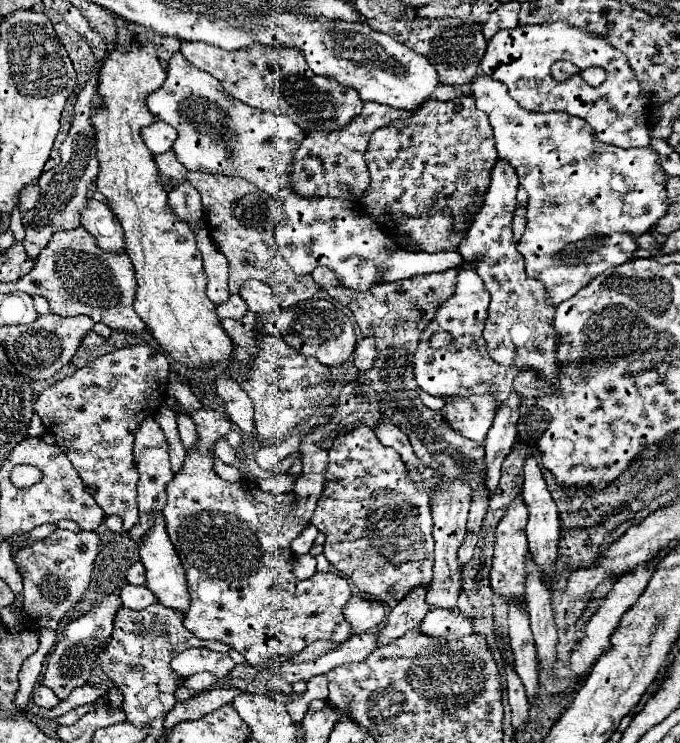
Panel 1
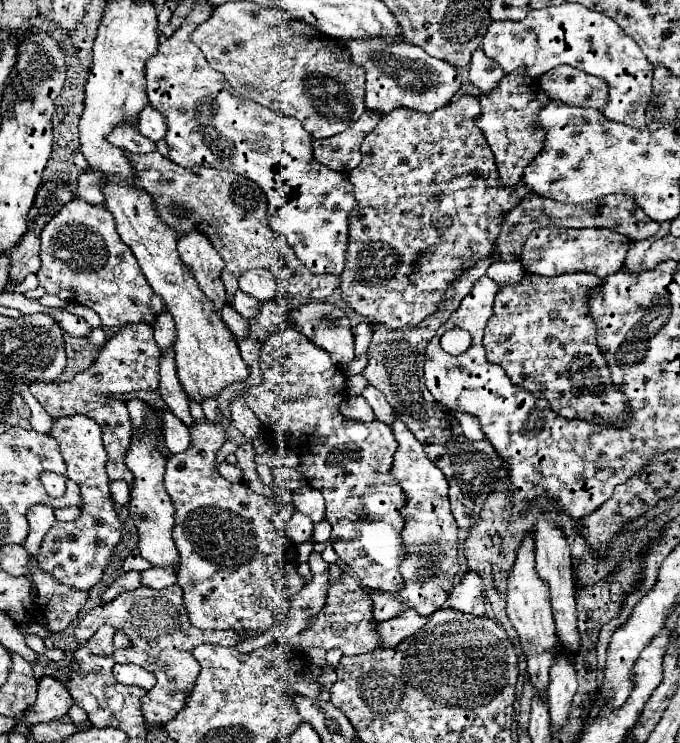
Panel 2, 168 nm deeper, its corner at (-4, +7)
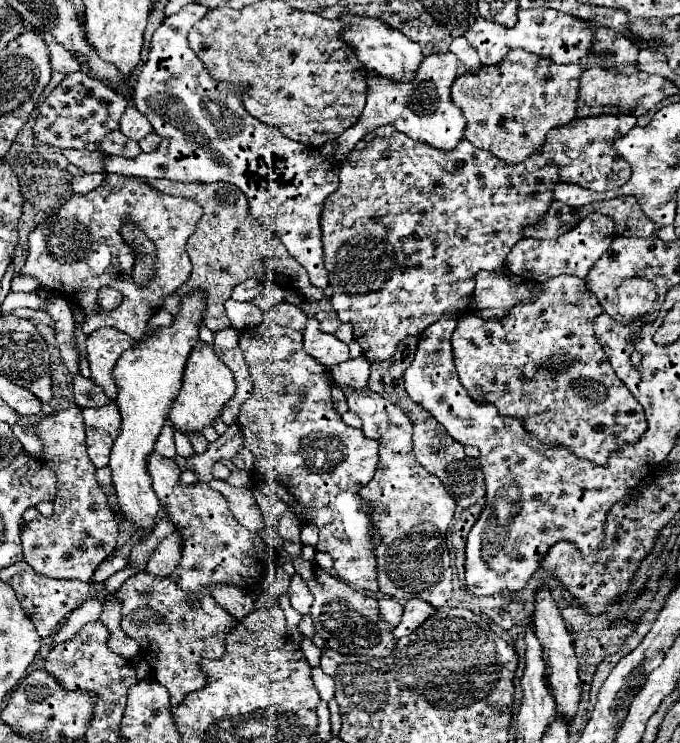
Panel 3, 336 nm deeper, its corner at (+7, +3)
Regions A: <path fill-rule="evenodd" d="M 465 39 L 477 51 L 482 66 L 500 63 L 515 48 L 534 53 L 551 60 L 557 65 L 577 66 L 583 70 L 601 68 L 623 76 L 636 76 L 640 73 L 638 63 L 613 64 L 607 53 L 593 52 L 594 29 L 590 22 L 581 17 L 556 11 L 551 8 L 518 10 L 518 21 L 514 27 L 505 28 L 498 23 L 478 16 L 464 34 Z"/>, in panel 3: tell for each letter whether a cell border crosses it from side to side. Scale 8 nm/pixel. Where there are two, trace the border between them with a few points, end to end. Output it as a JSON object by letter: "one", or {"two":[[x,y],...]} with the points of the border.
{"A":"one"}

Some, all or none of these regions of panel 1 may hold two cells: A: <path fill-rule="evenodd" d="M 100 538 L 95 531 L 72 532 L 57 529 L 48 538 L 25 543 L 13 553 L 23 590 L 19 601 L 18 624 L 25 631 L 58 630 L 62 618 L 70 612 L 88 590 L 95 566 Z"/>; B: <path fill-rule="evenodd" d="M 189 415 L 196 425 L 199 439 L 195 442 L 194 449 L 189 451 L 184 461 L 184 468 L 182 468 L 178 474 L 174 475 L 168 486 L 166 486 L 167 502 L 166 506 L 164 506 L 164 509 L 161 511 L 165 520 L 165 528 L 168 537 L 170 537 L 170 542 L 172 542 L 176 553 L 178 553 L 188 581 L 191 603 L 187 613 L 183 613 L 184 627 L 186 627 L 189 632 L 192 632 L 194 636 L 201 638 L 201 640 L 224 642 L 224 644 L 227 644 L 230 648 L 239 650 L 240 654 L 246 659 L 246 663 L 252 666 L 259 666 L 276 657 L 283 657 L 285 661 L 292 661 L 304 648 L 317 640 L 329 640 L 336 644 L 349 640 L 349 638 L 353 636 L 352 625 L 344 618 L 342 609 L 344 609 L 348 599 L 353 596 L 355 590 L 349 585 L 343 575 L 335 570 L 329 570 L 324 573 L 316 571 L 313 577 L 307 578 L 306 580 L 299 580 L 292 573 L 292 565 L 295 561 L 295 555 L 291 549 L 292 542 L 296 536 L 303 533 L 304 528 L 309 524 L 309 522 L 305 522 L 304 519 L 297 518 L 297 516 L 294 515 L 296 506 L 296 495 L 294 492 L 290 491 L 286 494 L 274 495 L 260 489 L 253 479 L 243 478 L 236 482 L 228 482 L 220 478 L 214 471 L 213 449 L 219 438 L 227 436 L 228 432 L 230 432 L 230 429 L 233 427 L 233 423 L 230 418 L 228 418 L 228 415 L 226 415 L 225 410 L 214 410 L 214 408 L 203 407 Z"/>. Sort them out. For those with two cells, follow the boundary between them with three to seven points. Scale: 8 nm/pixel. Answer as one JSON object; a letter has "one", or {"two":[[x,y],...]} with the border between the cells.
{"A":"one","B":"one"}

